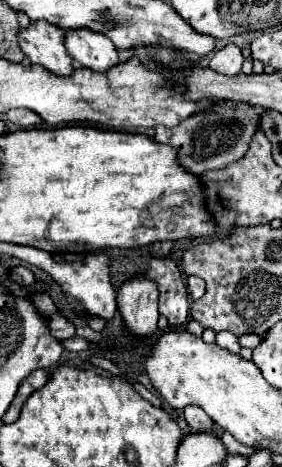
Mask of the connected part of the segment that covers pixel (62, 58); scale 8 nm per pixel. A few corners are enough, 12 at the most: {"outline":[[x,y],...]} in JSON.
{"outline":[[30,23],[20,47],[34,65],[68,77],[74,59],[64,31]]}

